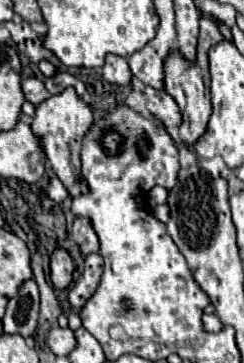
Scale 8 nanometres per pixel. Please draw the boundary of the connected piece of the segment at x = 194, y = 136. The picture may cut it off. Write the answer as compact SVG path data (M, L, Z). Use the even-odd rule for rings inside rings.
M202 18L200 20L200 32L198 32L198 54L196 54L196 58L192 62L188 62L188 58L184 58L178 50L172 50L168 54L168 58L164 60L164 90L180 106L182 124L178 126L178 134L180 134L180 140L186 146L194 144L204 134L206 122L208 122L210 112L212 112L210 90L208 90L208 82L210 82L210 74L208 74L208 50L210 50L210 46L218 44L220 40L222 40L222 34L220 34L216 22L212 18Z

